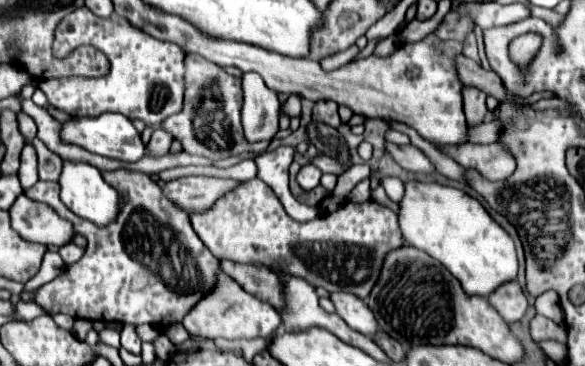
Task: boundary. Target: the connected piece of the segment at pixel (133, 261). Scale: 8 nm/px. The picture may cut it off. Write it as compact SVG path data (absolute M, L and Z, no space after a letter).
M116 169L104 171L104 177L118 195L122 195L122 211L118 219L102 231L66 211L56 183L38 181L26 191L32 201L46 203L62 219L68 219L74 225L74 233L84 235L88 241L80 261L68 265L54 281L36 289L34 303L48 315L66 313L74 319L150 323L158 327L180 323L186 311L190 311L190 305L198 303L198 299L214 287L218 259L200 241L190 225L190 217L166 201L160 187L146 173Z

